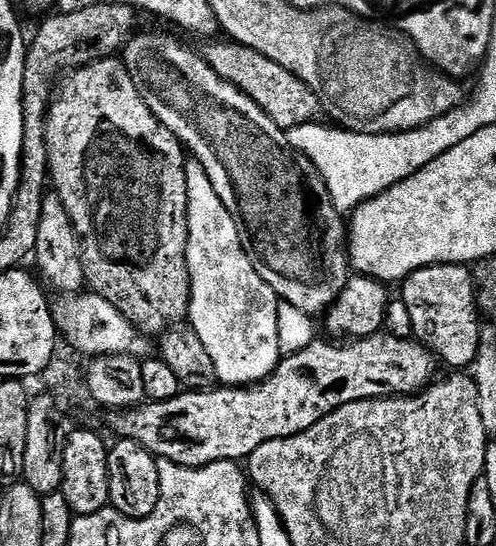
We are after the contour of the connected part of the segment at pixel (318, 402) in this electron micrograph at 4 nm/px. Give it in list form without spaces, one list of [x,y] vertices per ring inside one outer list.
[[[379,332],[367,338],[346,340],[341,344],[334,340],[315,340],[308,348],[285,355],[263,382],[255,382],[253,386],[194,390],[191,394],[179,392],[172,400],[147,401],[129,412],[115,413],[114,430],[119,439],[130,438],[139,442],[155,458],[175,462],[178,466],[193,468],[207,466],[213,462],[249,459],[250,454],[260,448],[260,444],[268,444],[268,440],[296,436],[324,420],[324,416],[336,412],[336,408],[344,408],[344,404],[369,398],[397,398],[417,394],[431,385],[436,378],[435,355],[417,340],[411,340],[409,337],[397,338],[394,334],[386,333]]]

